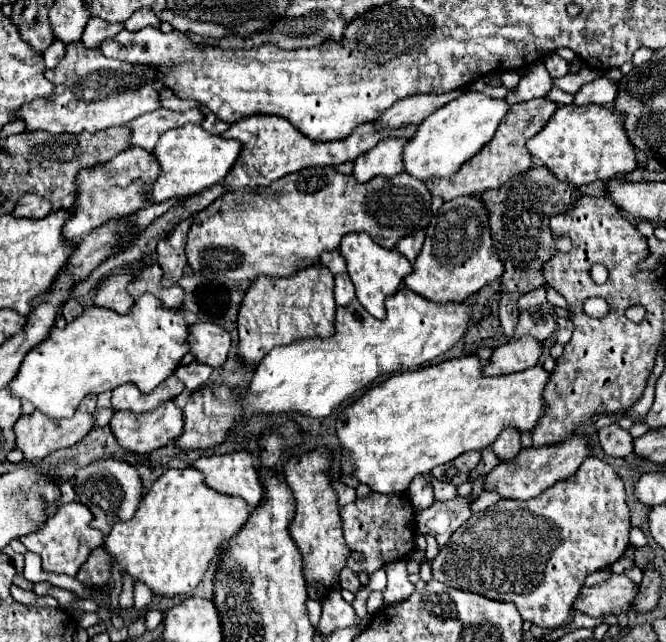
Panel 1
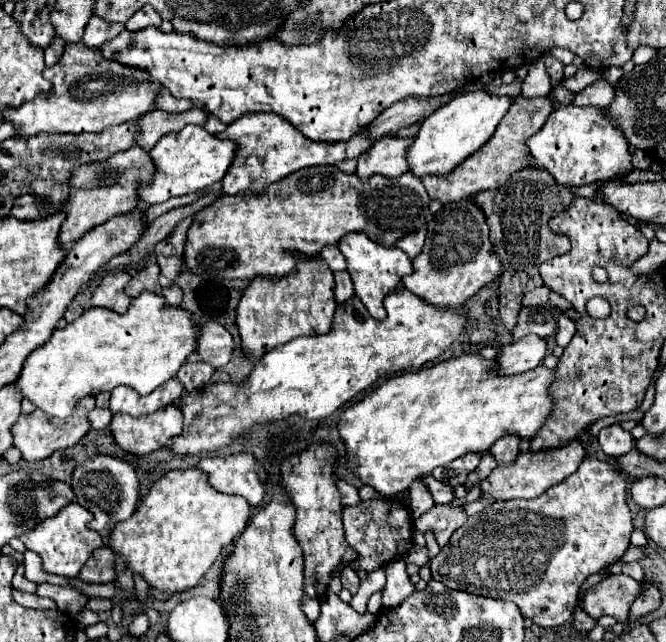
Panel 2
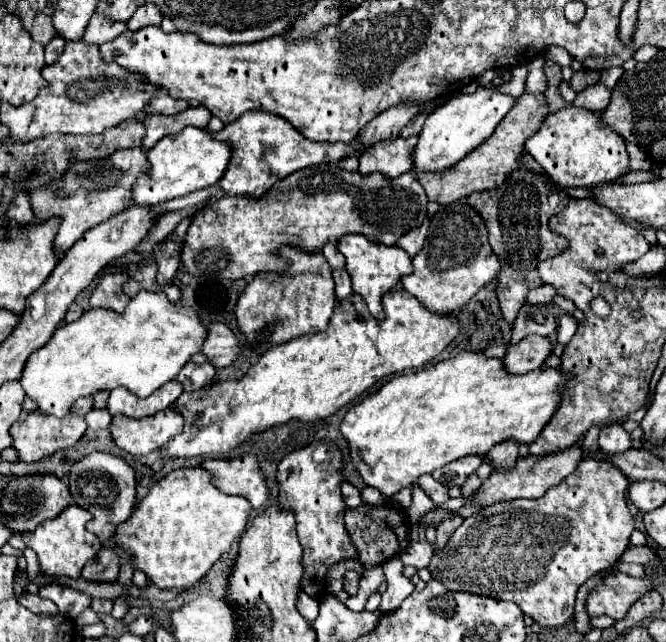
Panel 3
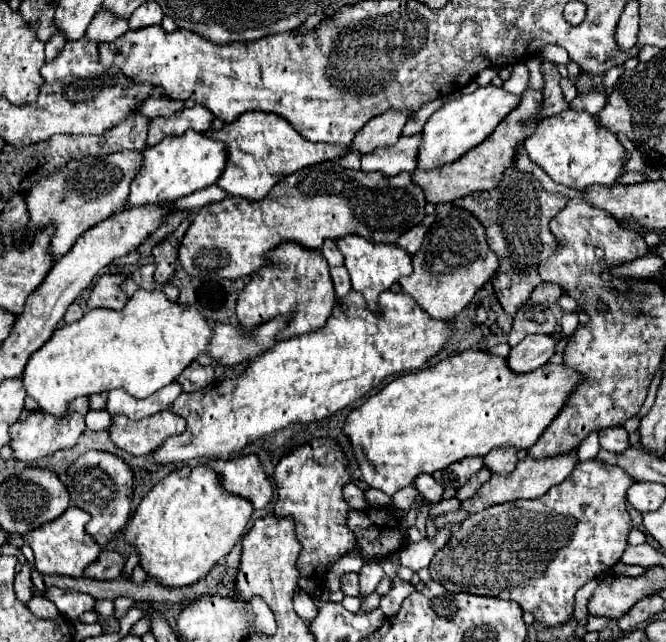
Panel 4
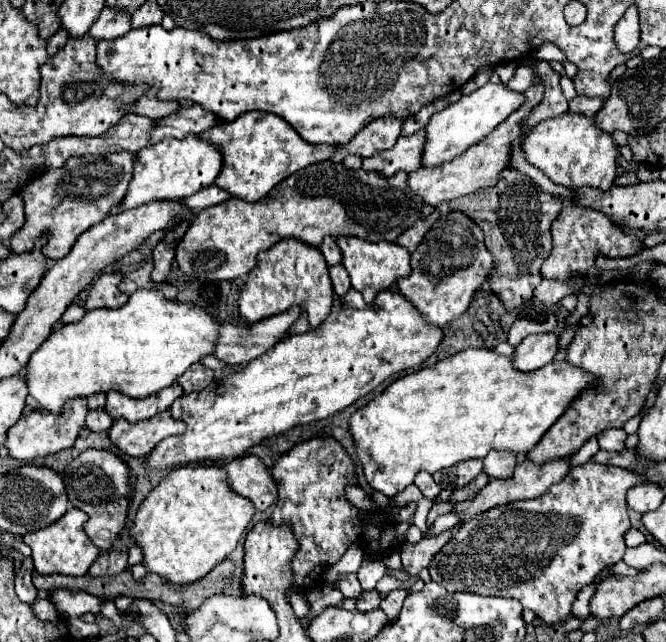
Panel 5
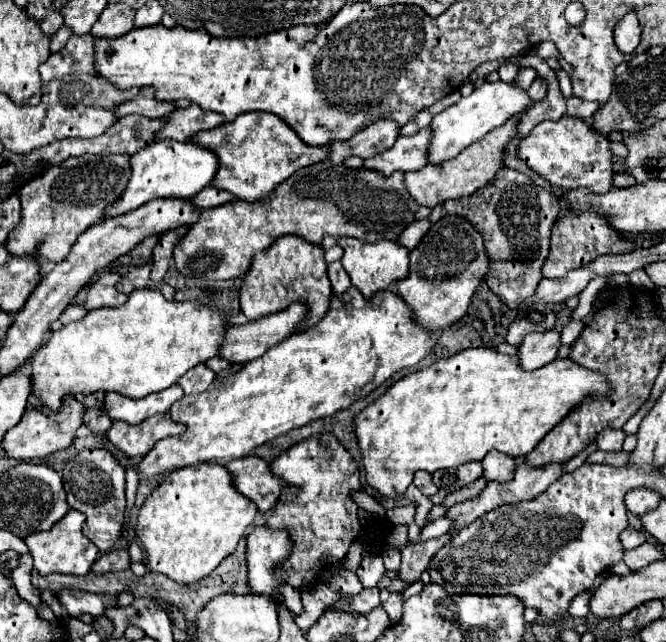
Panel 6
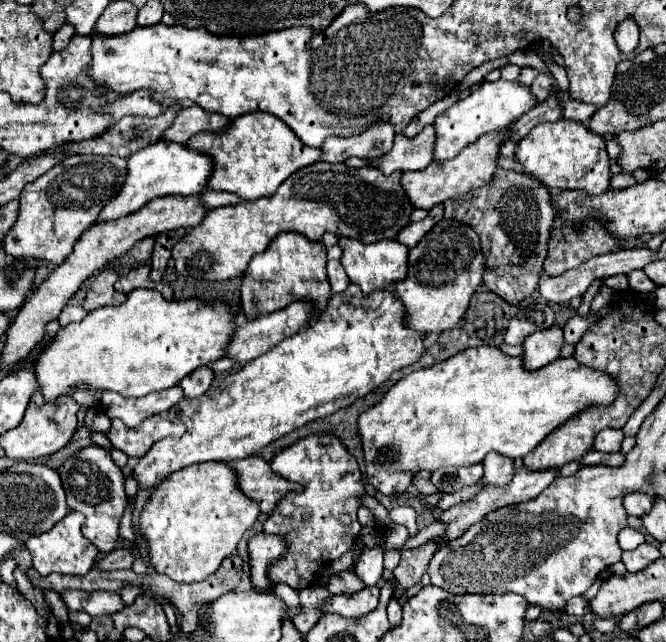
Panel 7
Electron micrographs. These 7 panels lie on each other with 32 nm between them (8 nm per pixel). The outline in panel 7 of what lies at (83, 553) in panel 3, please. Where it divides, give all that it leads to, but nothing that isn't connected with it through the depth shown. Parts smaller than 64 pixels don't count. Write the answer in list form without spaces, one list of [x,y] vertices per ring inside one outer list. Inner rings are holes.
[[[70,512],[64,520],[60,520],[60,524],[56,524],[56,528],[28,540],[26,548],[30,550],[32,566],[40,576],[48,576],[52,572],[84,576],[84,572],[88,572],[94,566],[98,548],[88,538],[84,538],[84,534],[80,532],[82,524],[84,524],[84,516],[80,516],[78,512]]]

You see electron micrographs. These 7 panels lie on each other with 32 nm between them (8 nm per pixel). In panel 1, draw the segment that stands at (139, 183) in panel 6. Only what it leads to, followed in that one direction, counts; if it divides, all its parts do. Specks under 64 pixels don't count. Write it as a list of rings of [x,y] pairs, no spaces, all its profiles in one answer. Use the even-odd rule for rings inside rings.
[[[186,124],[178,130],[168,130],[160,142],[156,144],[152,152],[162,168],[162,174],[156,178],[152,188],[146,192],[146,198],[150,202],[164,202],[168,198],[182,198],[190,194],[198,194],[200,190],[206,190],[218,182],[224,180],[232,164],[236,162],[236,156],[240,154],[240,144],[236,140],[226,140],[220,136],[214,136],[206,132],[200,124]]]

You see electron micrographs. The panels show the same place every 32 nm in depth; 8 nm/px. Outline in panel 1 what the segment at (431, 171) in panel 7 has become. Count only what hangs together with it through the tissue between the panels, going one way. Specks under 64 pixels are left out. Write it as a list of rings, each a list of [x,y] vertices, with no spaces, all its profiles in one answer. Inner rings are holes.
[[[536,98],[536,100],[514,104],[508,110],[508,116],[504,116],[504,120],[500,122],[494,138],[476,156],[472,156],[472,160],[464,162],[462,168],[450,178],[426,180],[424,182],[426,188],[432,192],[432,196],[440,196],[444,202],[460,196],[472,196],[472,194],[482,194],[484,190],[500,188],[502,184],[508,182],[508,178],[526,172],[532,166],[532,154],[526,148],[526,140],[530,140],[532,134],[538,134],[544,128],[544,124],[550,120],[556,108],[558,104],[548,98]]]

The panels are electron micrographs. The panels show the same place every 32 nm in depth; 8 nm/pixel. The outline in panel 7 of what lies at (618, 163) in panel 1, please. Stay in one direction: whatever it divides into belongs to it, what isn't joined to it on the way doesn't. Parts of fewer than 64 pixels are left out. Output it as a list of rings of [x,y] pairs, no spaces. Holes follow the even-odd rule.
[[[568,120],[538,124],[516,148],[516,162],[524,166],[524,172],[540,180],[548,190],[584,190],[590,196],[598,196],[610,186],[610,158],[604,150],[602,136],[588,130],[586,124],[572,124]]]

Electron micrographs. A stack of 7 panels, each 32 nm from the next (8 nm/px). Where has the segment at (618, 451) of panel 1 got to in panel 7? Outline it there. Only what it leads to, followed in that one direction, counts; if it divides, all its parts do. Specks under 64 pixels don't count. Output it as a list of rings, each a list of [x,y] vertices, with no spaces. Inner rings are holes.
[[[602,430],[594,438],[594,450],[598,450],[598,452],[618,452],[622,440],[624,440],[622,430]]]

